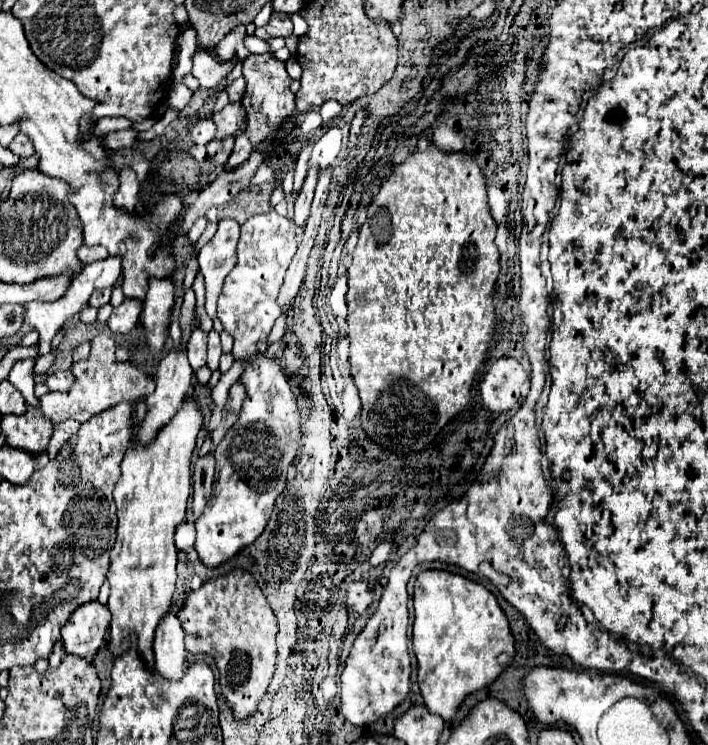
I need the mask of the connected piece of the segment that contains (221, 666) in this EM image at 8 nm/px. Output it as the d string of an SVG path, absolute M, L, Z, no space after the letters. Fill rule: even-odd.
M236 568L226 576L218 576L192 592L184 606L176 612L184 630L186 652L198 656L208 654L214 658L220 672L218 684L236 720L250 718L266 694L274 668L276 668L276 634L278 620L258 588L250 572Z

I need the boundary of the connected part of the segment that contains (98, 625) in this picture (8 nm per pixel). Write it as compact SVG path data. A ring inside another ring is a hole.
M98 600L74 610L62 628L62 642L66 652L82 658L96 654L96 650L104 644L110 618L110 610Z

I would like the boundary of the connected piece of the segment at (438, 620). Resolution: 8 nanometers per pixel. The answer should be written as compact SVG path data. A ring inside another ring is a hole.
M424 570L416 580L412 640L424 704L444 720L458 712L466 696L490 686L516 654L510 624L496 596L482 584L446 570Z

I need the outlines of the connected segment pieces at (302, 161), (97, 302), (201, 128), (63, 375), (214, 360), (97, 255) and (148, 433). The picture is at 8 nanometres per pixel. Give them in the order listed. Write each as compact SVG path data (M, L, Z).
M306 141L302 152L300 152L300 158L298 158L296 166L294 166L294 188L292 188L294 198L298 196L298 192L300 192L302 184L304 184L304 178L308 174L308 156L310 156L310 152L312 152L312 144Z
M102 288L102 290L94 290L88 304L92 304L94 308L100 308L104 304L110 302L110 294L112 294L112 288Z
M200 120L194 128L192 128L192 140L194 144L202 144L206 146L216 134L216 126L212 120Z
M58 370L50 372L44 384L48 386L48 390L66 390L70 388L70 382L74 382L74 374L70 370Z
M212 330L212 332L208 334L208 362L206 362L206 366L208 366L212 372L218 370L218 360L220 360L220 356L222 356L220 336Z
M82 246L78 248L78 258L82 264L90 264L96 260L104 260L108 256L108 250L104 248L90 248L90 246Z
M184 350L168 352L158 364L156 390L154 390L154 394L150 394L150 398L146 398L146 416L144 416L142 424L138 424L138 432L136 432L136 442L138 444L148 446L158 436L158 432L166 426L166 422L172 420L172 416L180 410L180 404L186 396L186 390L190 388L190 382L192 382L192 368L188 364L186 352Z

